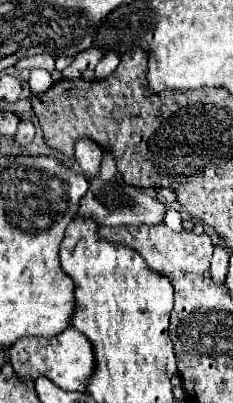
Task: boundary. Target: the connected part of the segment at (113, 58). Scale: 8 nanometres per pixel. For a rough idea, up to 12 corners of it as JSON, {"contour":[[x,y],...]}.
{"contour":[[107,53],[95,67],[95,77],[111,75],[119,65],[117,53]]}

